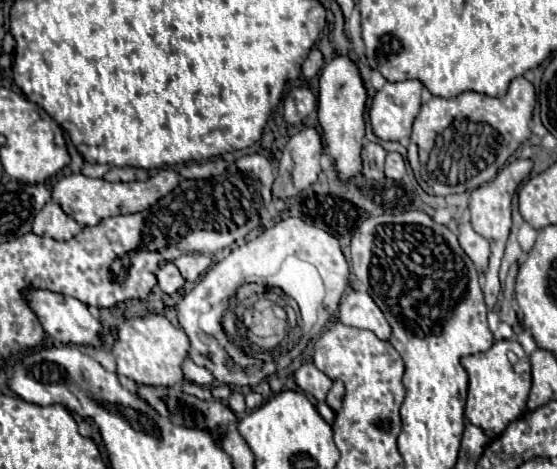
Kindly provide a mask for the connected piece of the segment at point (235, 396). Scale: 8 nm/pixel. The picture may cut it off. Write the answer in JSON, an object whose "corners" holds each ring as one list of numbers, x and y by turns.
{"corners":[[233,389,233,391,231,391,231,395,229,395,229,399,227,399,227,405,229,405,235,413,243,413,243,411,245,411,243,393,241,393,241,391,237,391,237,389]]}

